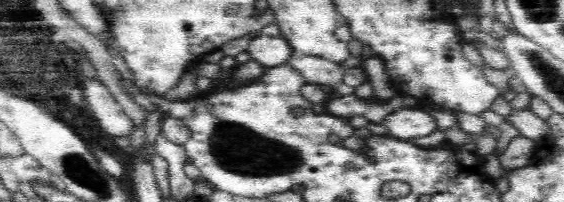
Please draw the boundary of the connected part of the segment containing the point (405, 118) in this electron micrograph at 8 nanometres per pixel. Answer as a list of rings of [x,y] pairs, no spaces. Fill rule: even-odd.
[[[402,107],[395,110],[383,124],[389,129],[392,137],[427,136],[438,130],[437,118],[423,109]]]

